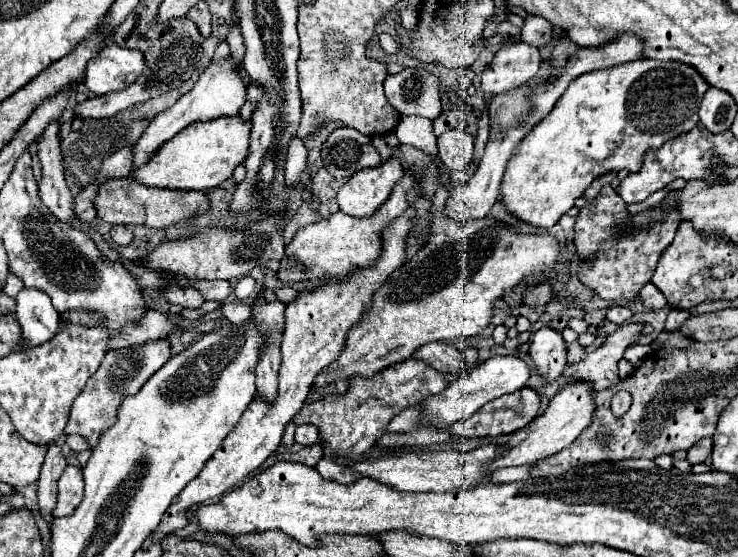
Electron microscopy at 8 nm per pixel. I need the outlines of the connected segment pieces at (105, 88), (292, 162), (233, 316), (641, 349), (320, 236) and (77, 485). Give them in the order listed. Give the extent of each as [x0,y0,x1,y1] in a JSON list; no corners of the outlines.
[[84,42,144,96],[286,138,308,186],[221,303,252,324],[624,346,652,370],[278,174,414,284],[52,466,84,516]]

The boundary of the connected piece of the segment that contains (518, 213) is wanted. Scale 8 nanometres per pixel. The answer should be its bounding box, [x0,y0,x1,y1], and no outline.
[500,60,708,228]

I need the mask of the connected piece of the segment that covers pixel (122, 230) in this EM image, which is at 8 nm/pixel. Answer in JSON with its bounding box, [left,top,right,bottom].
[110,226,134,246]

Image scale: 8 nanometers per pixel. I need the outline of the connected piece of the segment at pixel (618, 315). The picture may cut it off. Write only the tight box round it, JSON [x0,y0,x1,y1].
[606,306,630,324]

